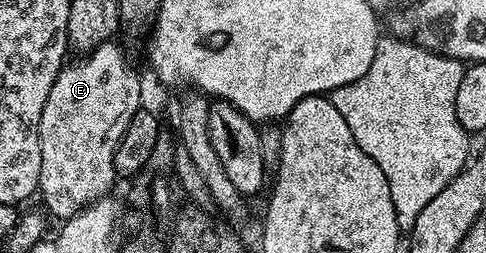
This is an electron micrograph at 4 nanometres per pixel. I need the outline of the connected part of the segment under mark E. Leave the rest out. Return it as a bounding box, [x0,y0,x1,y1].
[39,42,142,222]

